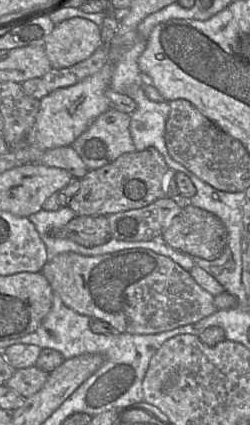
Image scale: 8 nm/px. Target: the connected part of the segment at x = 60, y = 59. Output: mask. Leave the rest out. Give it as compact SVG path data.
M73 17L55 25L44 49L51 67L71 67L90 57L100 46L101 28L93 21Z

